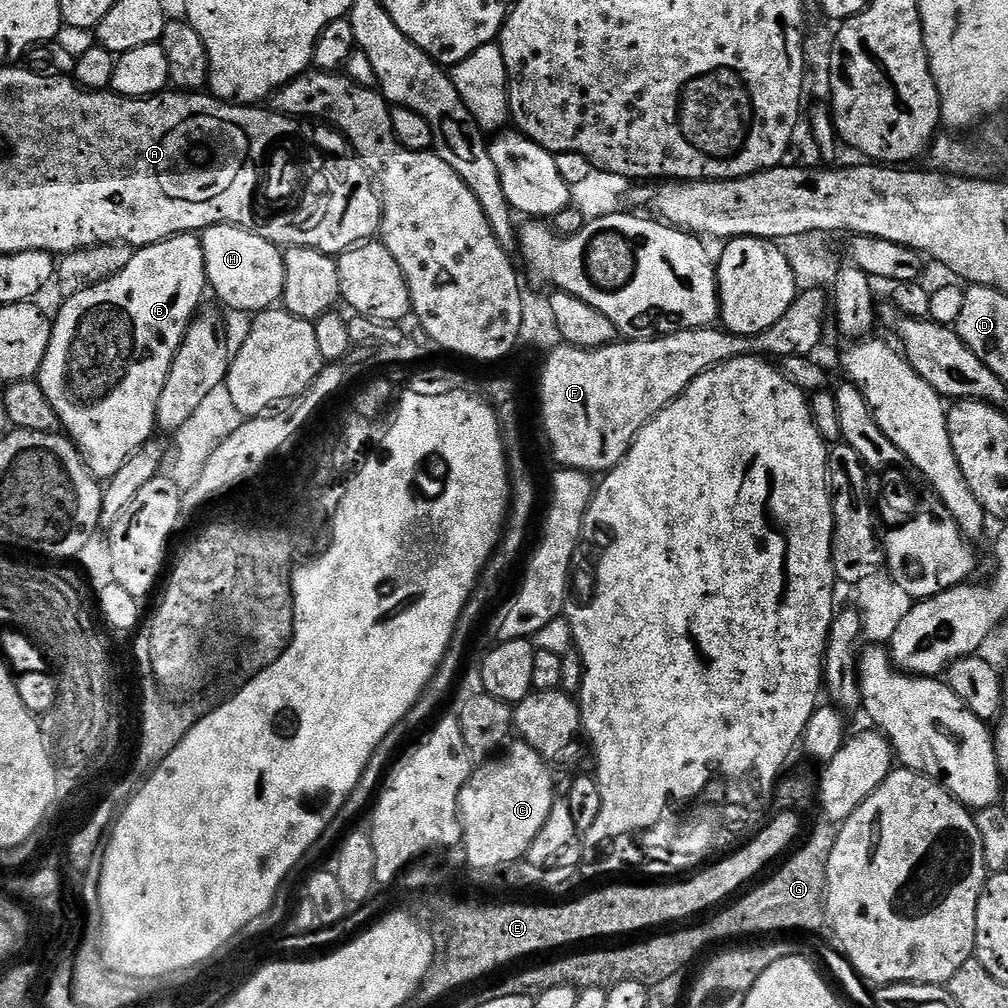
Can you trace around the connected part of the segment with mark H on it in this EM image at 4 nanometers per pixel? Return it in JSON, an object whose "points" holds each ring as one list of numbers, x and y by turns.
{"points":[[215,224,205,228,202,239,208,288,211,295,213,292,225,304,225,309,255,314,281,303,286,270,284,252,277,245,236,224]]}

